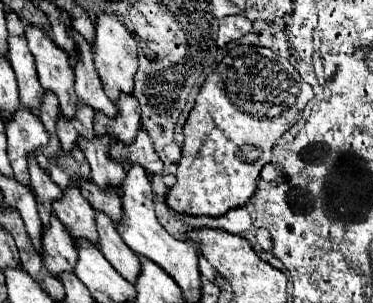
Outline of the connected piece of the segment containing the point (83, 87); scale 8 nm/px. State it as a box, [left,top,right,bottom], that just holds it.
[73,33,117,119]

